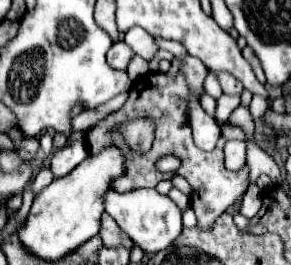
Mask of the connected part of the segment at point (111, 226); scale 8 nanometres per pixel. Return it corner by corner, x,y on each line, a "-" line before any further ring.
103,214
101,218
101,238
105,246
125,246
125,248
133,248
133,242
129,242
129,236
125,232
121,232
121,228
117,226
117,222
109,216

